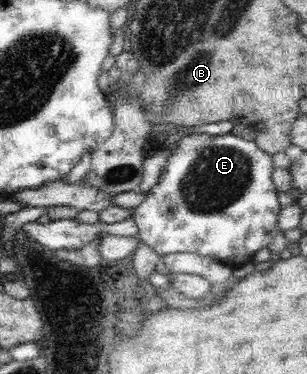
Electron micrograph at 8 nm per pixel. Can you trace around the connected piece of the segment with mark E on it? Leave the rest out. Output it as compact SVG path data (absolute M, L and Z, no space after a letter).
M232 133L220 136L188 134L188 136L184 135L177 143L178 145L172 150L172 155L168 158L166 166L160 172L157 184L149 190L144 202L141 202L140 206L134 209L133 220L140 230L140 242L150 246L160 256L175 252L190 252L213 258L215 261L219 263L223 262L226 266L231 266L232 268L239 267L246 262L252 262L254 253L262 250L262 248L266 248L270 244L270 241L280 233L278 213L282 208L280 207L280 203L278 203L277 193L279 190L274 186L272 180L273 169L275 168L272 155L264 153L259 148L260 143L258 140L248 140Z

